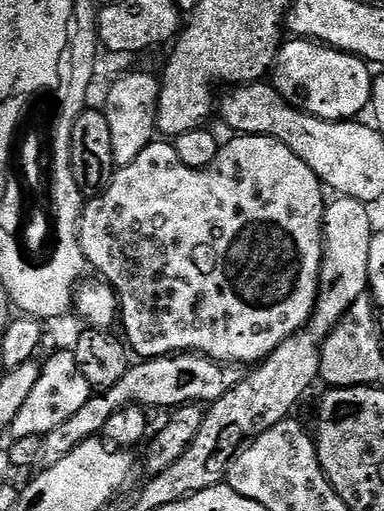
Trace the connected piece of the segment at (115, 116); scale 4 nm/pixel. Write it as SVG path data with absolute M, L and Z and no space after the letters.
M129 72L121 76L109 88L103 111L107 126L111 126L111 154L117 168L126 168L147 145L154 143L157 127L157 103L161 85L156 75L149 72Z

